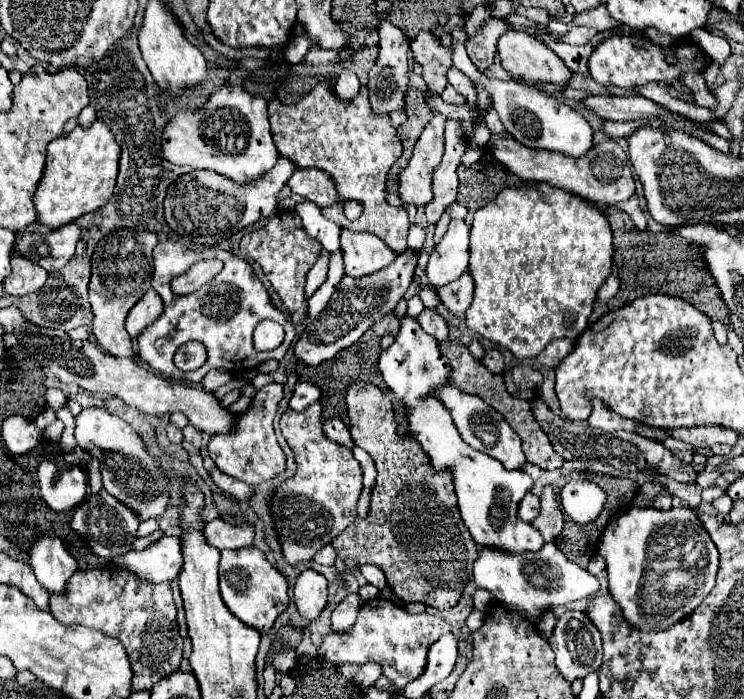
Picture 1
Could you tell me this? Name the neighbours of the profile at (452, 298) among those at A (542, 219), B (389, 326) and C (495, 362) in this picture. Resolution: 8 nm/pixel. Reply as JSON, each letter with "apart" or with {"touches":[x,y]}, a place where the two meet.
{"A":{"touches":[472,293]},"B":"apart","C":"apart"}

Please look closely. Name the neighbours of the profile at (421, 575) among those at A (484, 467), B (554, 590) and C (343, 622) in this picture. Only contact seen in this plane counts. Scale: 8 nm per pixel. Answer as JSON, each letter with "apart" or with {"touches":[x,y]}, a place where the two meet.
{"A":{"touches":[453,484]},"B":{"touches":[473,561]},"C":"apart"}

